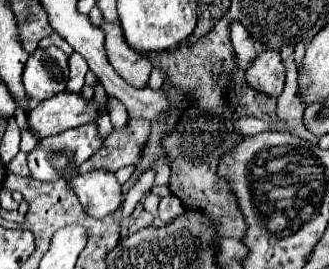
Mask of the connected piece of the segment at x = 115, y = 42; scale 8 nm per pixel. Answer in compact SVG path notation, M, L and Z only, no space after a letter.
M119 21L115 25L101 25L107 33L107 57L115 71L129 81L129 85L143 89L149 85L149 75L151 75L151 63L145 57L145 53L135 51L123 37L123 29Z

